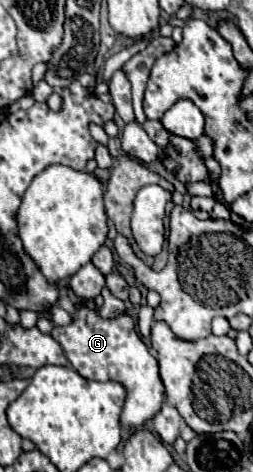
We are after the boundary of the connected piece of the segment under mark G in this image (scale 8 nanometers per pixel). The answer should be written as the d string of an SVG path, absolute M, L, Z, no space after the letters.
M87 305L77 309L77 317L67 327L53 327L53 339L63 347L65 357L73 369L91 381L117 381L125 387L127 399L121 413L121 427L135 429L153 419L163 405L165 387L159 377L157 359L141 341L133 319L125 313L115 319L101 319L99 313Z

